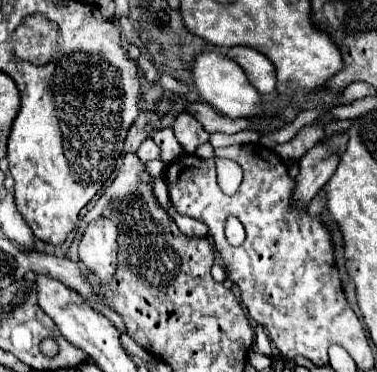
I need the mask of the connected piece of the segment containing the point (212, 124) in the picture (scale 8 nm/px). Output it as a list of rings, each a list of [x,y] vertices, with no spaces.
[[[190,103],[186,109],[204,125],[204,129],[206,129],[208,133],[220,131],[220,133],[230,133],[230,135],[232,135],[232,133],[238,133],[238,131],[248,129],[250,123],[252,123],[252,121],[246,119],[246,117],[238,117],[238,119],[226,117],[226,115],[214,111],[214,109],[212,109],[210,105],[206,105],[206,103]]]

